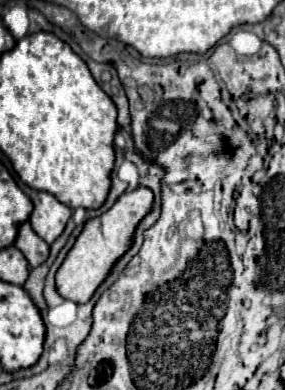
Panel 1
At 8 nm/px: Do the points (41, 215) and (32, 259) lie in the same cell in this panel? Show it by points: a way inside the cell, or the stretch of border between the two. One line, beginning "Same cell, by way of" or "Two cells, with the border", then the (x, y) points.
Two cells, with the border (28, 221), (31, 224), (33, 231), (37, 233), (37, 235), (41, 237), (42, 240), (45, 240), (45, 243), (48, 243), (50, 245)

